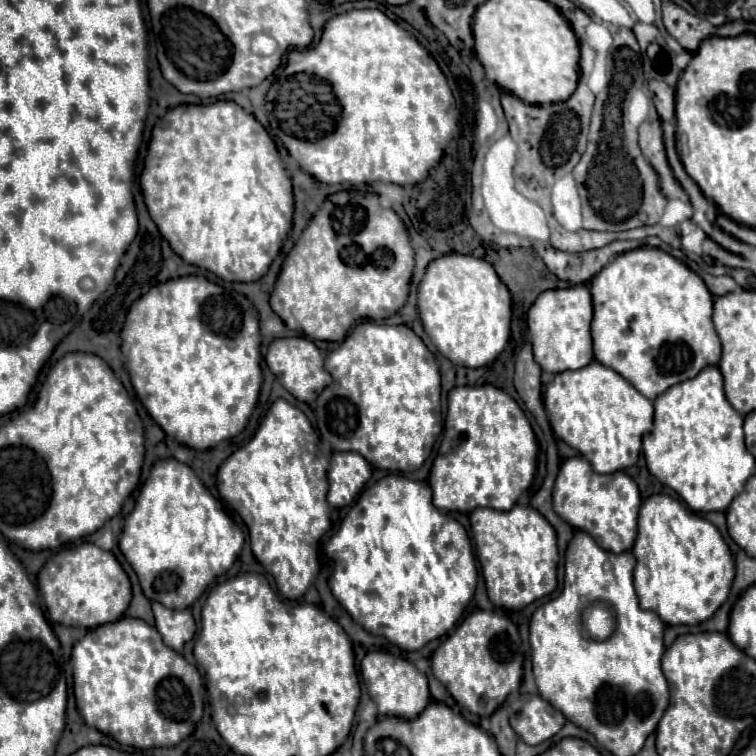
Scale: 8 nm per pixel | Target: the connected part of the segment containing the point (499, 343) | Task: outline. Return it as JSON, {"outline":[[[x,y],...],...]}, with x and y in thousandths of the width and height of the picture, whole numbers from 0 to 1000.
{"outline":[[[589,336],[567,347],[552,386],[552,407],[562,439],[599,481],[636,487],[671,458],[676,439],[676,389],[652,352],[615,336]]]}

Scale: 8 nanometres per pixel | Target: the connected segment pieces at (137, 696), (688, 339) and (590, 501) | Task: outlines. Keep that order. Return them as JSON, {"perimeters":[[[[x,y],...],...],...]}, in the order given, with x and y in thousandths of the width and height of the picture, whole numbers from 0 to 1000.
{"perimeters":[[[[163,815],[155,823],[120,831],[97,852],[94,878],[97,915],[107,950],[115,960],[149,974],[160,984],[187,992],[202,987],[234,987],[258,966],[258,958],[269,947],[269,899],[263,886],[229,857],[218,854],[208,831],[200,831],[192,820]]],[[[861,325],[816,336],[816,341],[806,347],[806,352],[800,352],[782,368],[779,384],[784,394],[782,444],[787,474],[821,495],[858,529],[866,529],[890,508],[922,497],[927,487],[951,479],[954,452],[948,447],[948,439],[943,437],[940,423],[943,392],[938,389],[938,384],[933,384],[933,373],[927,373],[927,368],[917,357],[911,357],[888,336]]],[[[758,603],[742,614],[731,646],[731,672],[758,698],[784,706],[784,714],[798,728],[821,733],[837,725],[843,709],[845,669],[845,646],[827,624],[790,627],[771,603]]]]}

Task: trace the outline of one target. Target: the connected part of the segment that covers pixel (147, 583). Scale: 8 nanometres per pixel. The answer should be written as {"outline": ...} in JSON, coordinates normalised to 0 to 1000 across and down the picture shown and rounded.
{"outline":[[[221,606],[202,614],[197,632],[187,643],[179,672],[165,685],[157,725],[181,759],[184,775],[197,794],[213,796],[221,804],[242,807],[250,804],[284,765],[295,762],[308,749],[313,733],[321,725],[321,717],[324,712],[319,696],[298,677],[298,669],[266,640],[261,627],[247,614],[231,606]]]}

